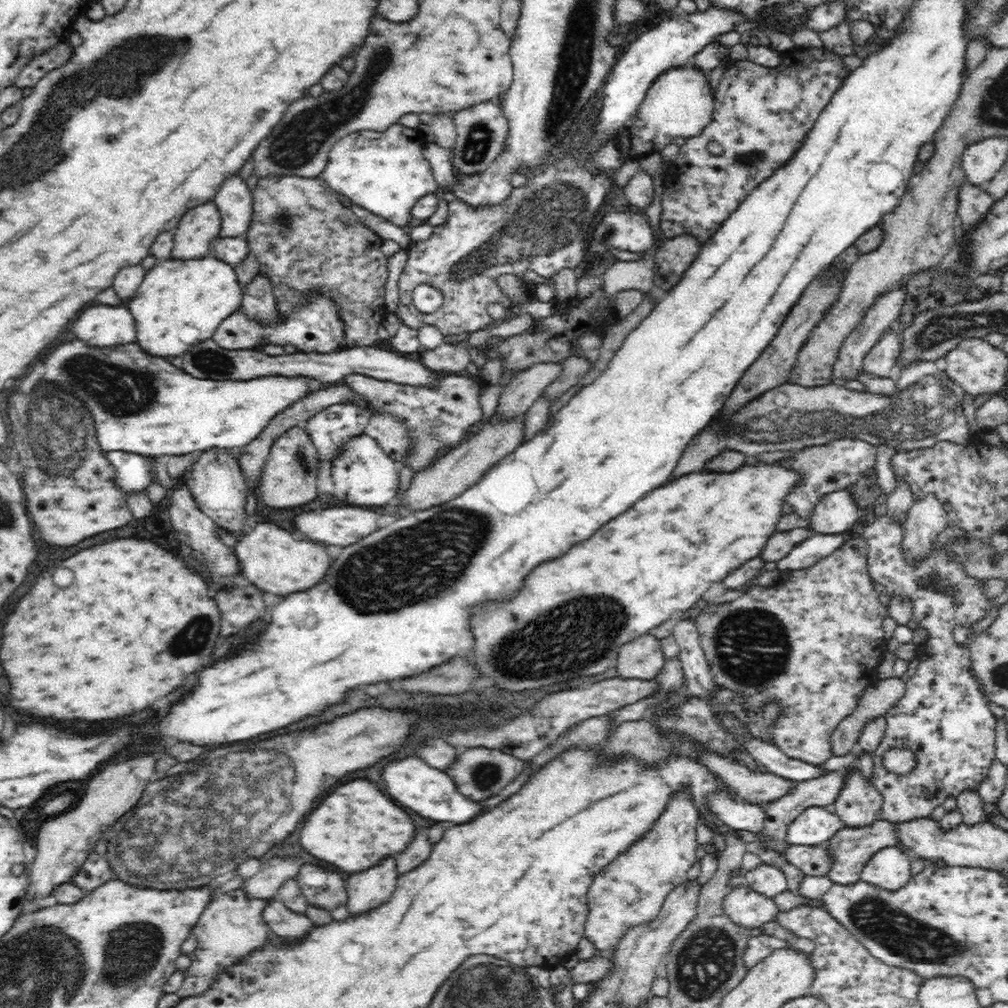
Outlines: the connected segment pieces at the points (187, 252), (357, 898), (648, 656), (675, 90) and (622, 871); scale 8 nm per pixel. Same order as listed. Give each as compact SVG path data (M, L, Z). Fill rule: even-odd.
M212 201L202 203L184 213L184 216L177 224L177 228L172 230L174 244L170 250L170 257L174 260L194 260L210 256L213 250L213 242L220 232L220 211Z
M394 858L384 860L376 868L354 873L345 880L348 912L351 916L362 916L386 902L392 896L397 880Z
M648 632L621 646L617 660L618 676L654 679L665 662L661 641Z
M674 67L663 72L647 90L646 99L631 124L624 125L616 132L614 142L623 162L636 161L651 152L660 152L676 138L687 140L698 136L713 119L714 102L708 80L700 69ZM632 136L641 137L642 142L630 142Z
M677 792L654 828L628 852L622 853L602 872L594 875L586 892L589 916L584 936L594 948L603 953L612 951L630 928L650 924L658 918L669 892L689 880L688 871L697 863L696 848L699 844L696 828L700 822L693 796L689 792Z

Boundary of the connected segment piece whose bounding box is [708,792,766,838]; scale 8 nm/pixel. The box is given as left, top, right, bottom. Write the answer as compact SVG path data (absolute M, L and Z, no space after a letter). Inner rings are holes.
M725 792L710 794L710 809L718 815L724 825L730 826L734 831L748 831L764 838L764 822L766 813L757 805L741 800L731 800Z

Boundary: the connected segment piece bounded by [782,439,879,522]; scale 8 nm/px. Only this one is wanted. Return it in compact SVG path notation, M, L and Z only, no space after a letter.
M841 439L826 445L816 445L815 448L799 450L794 456L786 455L786 460L782 460L783 466L799 472L802 484L798 484L787 494L785 502L793 506L800 519L809 522L815 506L826 495L847 488L875 471L878 449L878 446L870 445L866 441Z

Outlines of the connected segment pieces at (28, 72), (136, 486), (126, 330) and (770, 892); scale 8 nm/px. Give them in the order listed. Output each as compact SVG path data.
M66 42L54 44L53 48L46 48L45 52L40 52L38 56L34 56L34 59L29 61L29 64L26 64L15 84L22 89L25 86L33 88L43 76L69 63L72 57L73 52L69 44Z
M110 451L104 454L114 465L112 485L122 493L146 493L147 488L154 482L159 483L152 461L158 461L156 456L138 455L134 452Z
M94 306L86 308L72 324L78 340L96 347L136 342L136 324L133 314L122 306Z
M762 864L754 870L746 872L744 878L744 884L771 899L787 890L786 877L776 866Z

